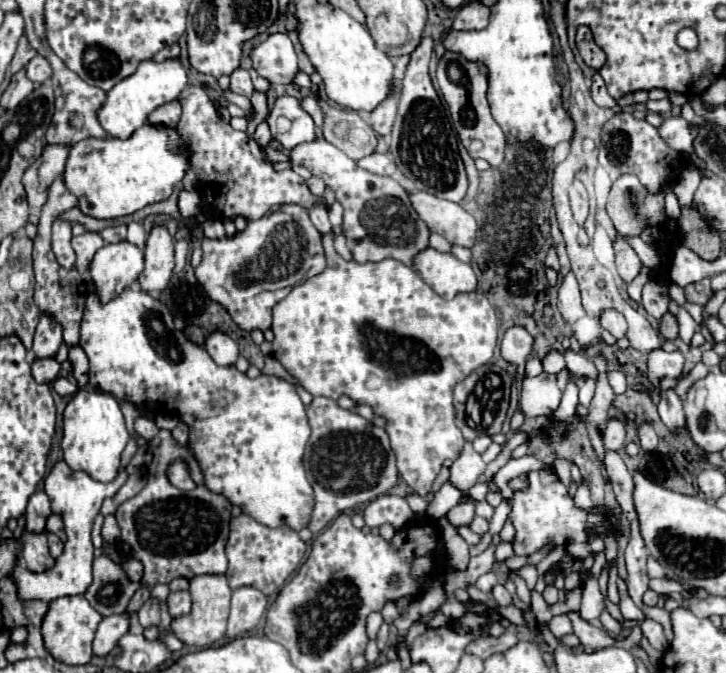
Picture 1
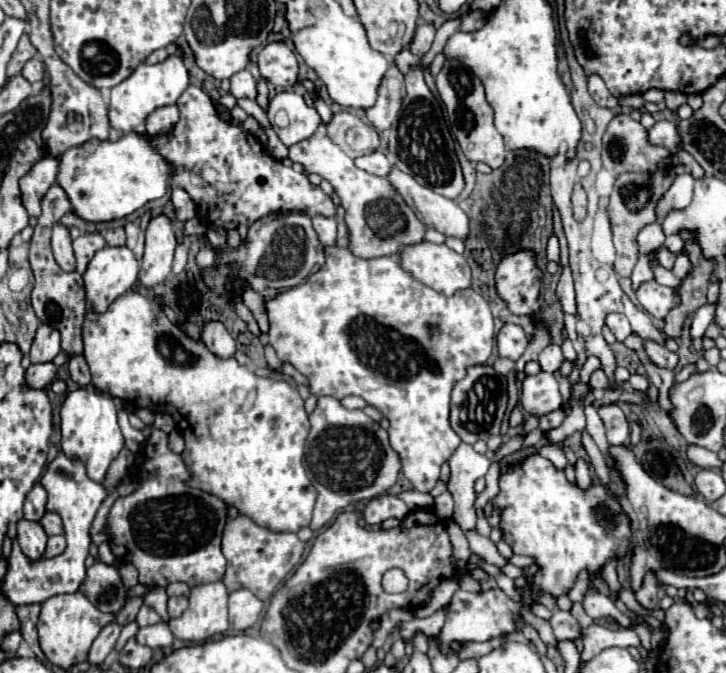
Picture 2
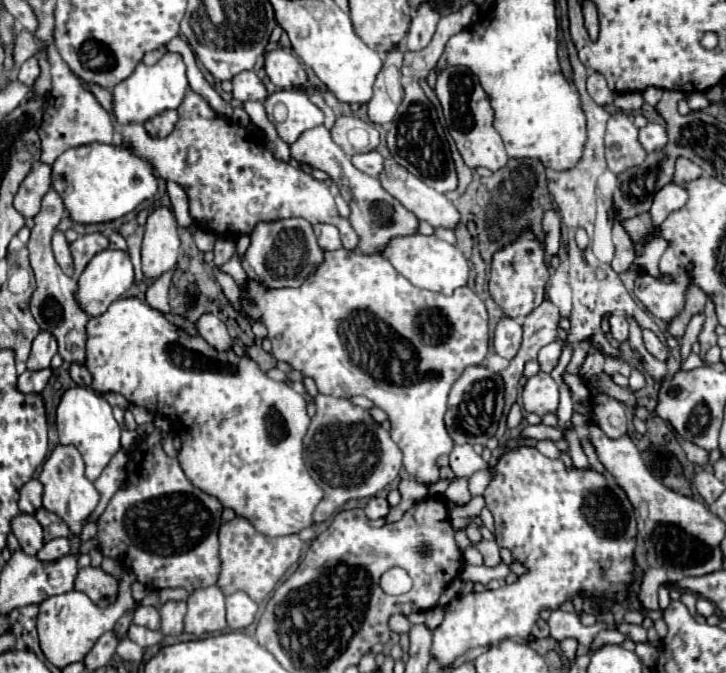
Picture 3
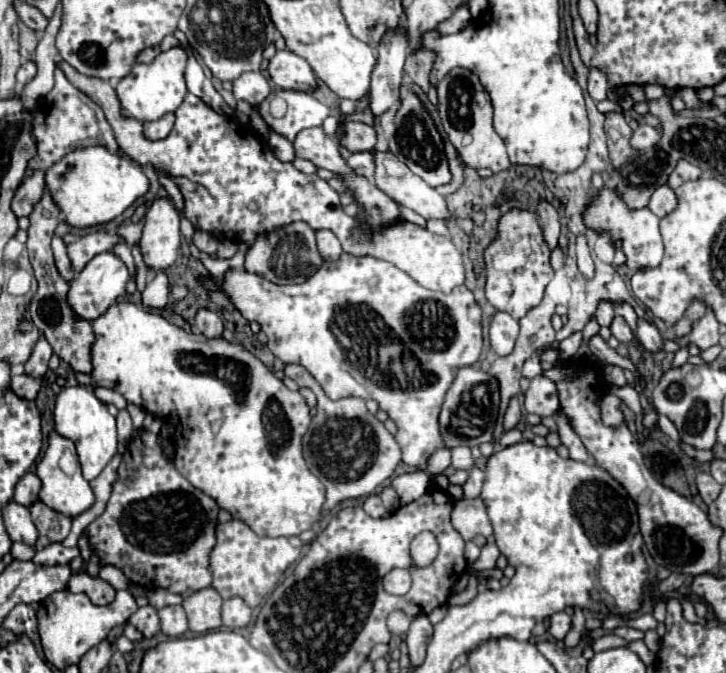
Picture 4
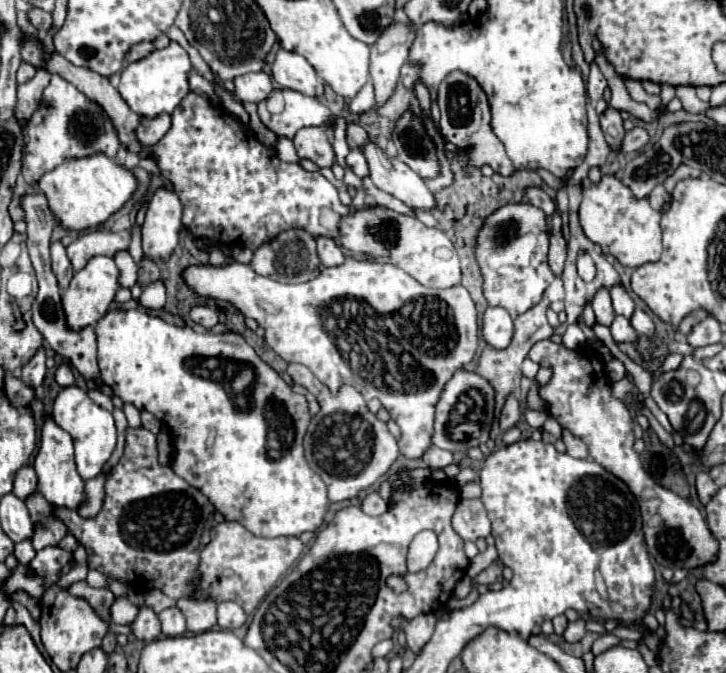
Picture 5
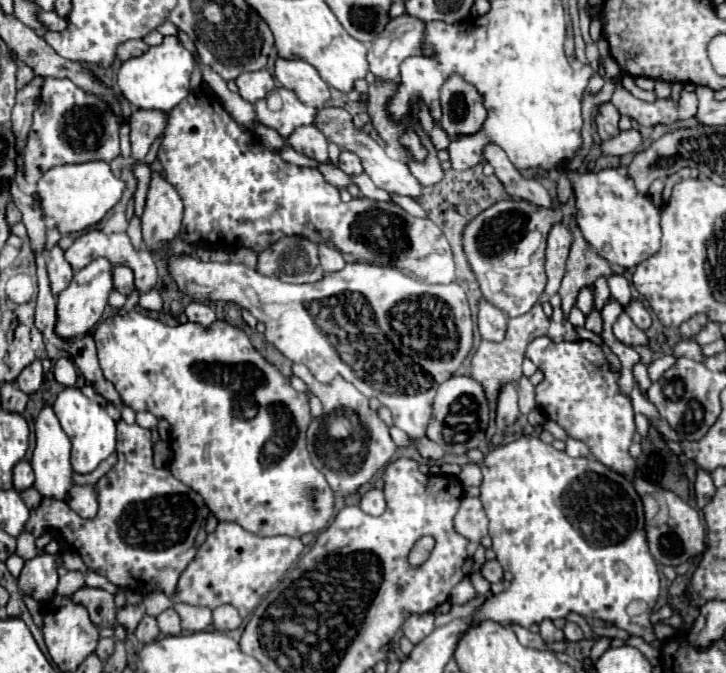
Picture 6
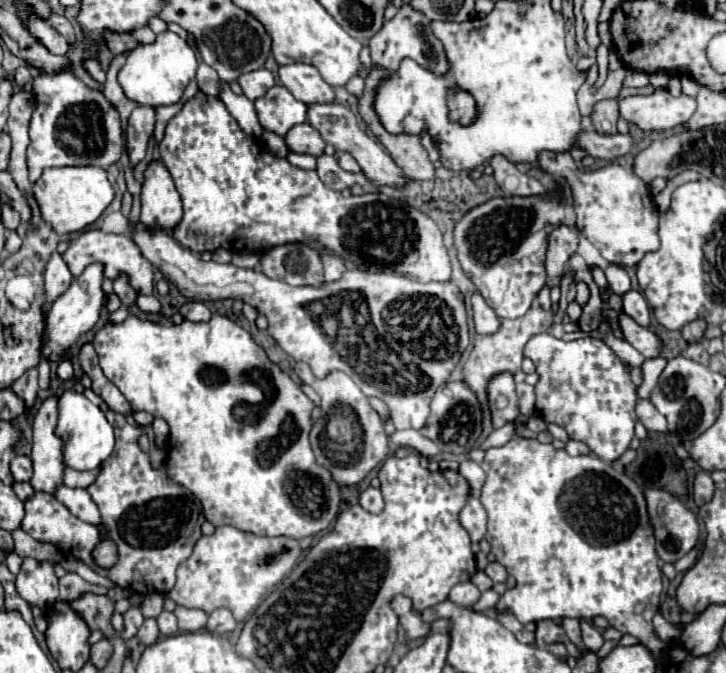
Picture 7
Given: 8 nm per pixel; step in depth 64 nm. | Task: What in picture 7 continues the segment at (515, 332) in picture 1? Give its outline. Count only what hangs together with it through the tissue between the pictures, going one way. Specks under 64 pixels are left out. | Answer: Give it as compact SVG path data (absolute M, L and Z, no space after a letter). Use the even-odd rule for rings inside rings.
M480 292L472 294L472 312L474 312L474 328L478 334L496 332L496 328L500 328L500 318L496 316L496 312L492 312L492 308L488 308Z

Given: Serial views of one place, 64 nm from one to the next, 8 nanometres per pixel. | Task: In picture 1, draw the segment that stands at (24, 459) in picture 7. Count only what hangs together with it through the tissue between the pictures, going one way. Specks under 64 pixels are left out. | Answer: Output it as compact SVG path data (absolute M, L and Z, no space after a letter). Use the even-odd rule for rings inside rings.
M36 490L26 506L26 528L30 532L44 532L46 518L52 514L50 500L44 494L44 490Z

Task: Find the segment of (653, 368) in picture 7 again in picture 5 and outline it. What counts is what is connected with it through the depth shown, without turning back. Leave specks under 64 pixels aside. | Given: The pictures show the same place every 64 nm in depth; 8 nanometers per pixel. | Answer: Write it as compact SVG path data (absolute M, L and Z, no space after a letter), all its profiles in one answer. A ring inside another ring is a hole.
M666 356L666 360L662 362L662 366L654 372L654 378L658 378L662 372L668 372L668 370L676 370L682 362L682 356Z

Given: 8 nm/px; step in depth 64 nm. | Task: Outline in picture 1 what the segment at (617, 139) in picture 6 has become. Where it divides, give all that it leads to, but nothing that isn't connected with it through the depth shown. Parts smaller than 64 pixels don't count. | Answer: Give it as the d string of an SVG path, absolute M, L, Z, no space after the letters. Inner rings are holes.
M682 116L666 118L658 126L658 134L670 148L684 154L684 152L692 152L692 140L696 134L696 126L694 122L686 122Z

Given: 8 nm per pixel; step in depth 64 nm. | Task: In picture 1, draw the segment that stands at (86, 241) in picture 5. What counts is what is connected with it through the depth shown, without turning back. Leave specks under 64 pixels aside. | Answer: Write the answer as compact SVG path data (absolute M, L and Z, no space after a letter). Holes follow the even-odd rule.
M84 232L82 236L72 238L72 248L76 252L76 270L80 274L86 274L88 272L88 266L92 262L92 256L102 246L104 246L104 240L96 232Z

